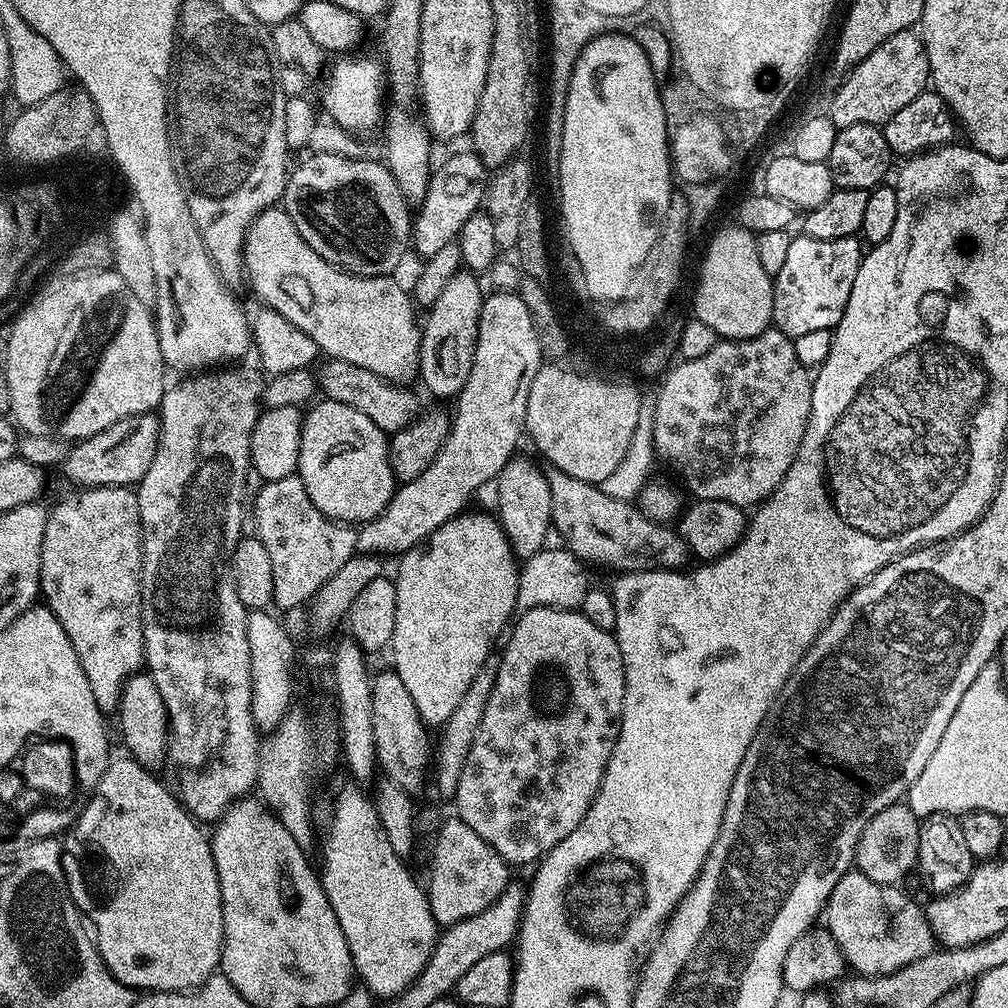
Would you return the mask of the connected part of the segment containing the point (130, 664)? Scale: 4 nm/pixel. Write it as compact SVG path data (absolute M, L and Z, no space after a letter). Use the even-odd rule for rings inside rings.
M85 487L76 490L73 496L60 500L50 508L46 522L46 534L42 538L40 551L40 591L46 607L62 622L66 634L70 638L77 654L80 656L82 668L94 690L94 700L98 702L101 712L115 713L120 706L120 695L124 684L132 676L137 675L145 667L144 659L144 590L142 587L142 573L144 571L144 541L140 534L140 518L138 496L131 487Z

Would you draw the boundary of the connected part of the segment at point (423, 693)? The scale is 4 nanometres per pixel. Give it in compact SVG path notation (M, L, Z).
M471 512L455 516L450 522L438 526L434 534L405 552L398 560L400 573L394 576L398 614L394 614L390 653L396 663L393 665L398 678L402 678L406 690L410 690L410 698L414 698L418 714L428 726L441 726L454 713L475 674L497 647L496 639L505 635L517 611L518 557L508 545L504 529L495 515L479 516Z

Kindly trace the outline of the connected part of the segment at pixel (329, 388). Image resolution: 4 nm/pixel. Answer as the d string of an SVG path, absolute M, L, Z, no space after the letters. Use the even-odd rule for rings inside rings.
M325 359L318 368L319 389L323 395L334 402L342 402L346 406L354 406L354 410L362 410L374 426L378 426L385 434L400 432L411 424L418 415L416 396L407 387L391 384L378 374L366 370L362 366L354 366L345 360Z

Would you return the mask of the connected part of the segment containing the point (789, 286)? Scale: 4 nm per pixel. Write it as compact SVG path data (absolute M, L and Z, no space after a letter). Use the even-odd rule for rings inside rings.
M803 234L793 235L790 250L782 265L782 270L772 282L772 324L786 335L795 338L798 335L813 333L814 330L832 330L850 302L850 290L854 278L858 278L858 266L862 259L861 241L856 236L846 238L810 238Z

